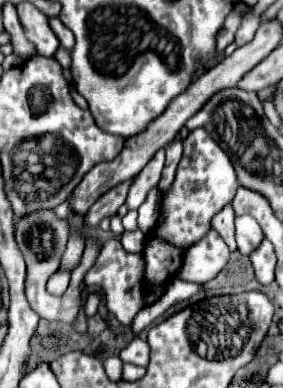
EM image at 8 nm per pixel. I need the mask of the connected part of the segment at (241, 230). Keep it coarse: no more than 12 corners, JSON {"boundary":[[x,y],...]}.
{"boundary":[[251,215],[235,217],[239,251],[249,255],[263,231]]}

